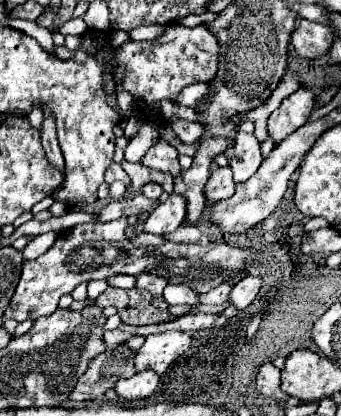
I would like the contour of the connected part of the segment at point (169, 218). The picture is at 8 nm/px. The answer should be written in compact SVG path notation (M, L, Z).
M170 194L166 202L156 206L150 218L144 222L144 230L150 234L170 234L186 218L186 198L180 194Z

